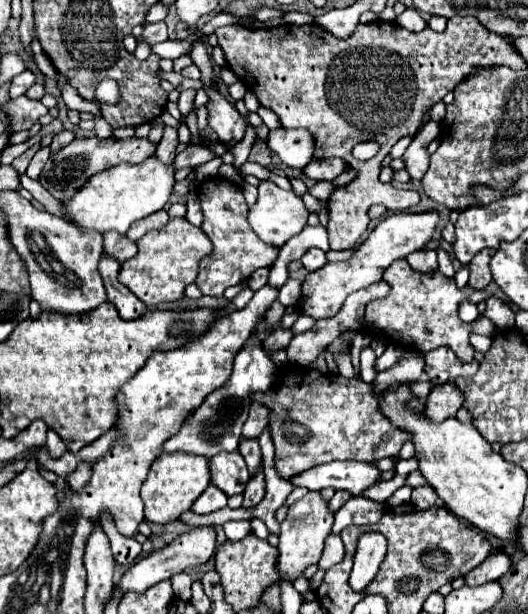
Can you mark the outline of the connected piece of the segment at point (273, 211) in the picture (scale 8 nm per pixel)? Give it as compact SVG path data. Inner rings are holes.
M260 181L259 183L259 199L257 203L249 209L249 223L251 223L251 229L265 241L265 243L271 243L275 247L281 247L283 243L287 243L293 235L297 235L303 225L307 225L307 217L309 217L309 211L305 207L305 203L295 195L295 193L289 193L289 191L283 191L281 187L277 187L275 183L271 181Z

